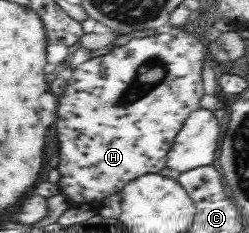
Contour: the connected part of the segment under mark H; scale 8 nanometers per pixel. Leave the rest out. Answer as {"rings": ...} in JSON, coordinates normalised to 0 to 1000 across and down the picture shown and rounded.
{"rings":[[[695,116],[679,137],[631,142],[627,150],[586,155],[574,163],[534,163],[510,189],[458,206],[422,232],[422,240],[398,240],[394,249],[365,249],[349,262],[317,275],[289,296],[289,330],[273,343],[265,386],[253,408],[237,412],[237,438],[225,455],[225,562],[233,588],[233,730],[241,738],[241,773],[233,794],[249,811],[249,833],[265,841],[269,858],[293,871],[293,880],[317,880],[325,871],[382,871],[414,863],[430,841],[486,828],[486,815],[518,785],[574,755],[574,747],[622,747],[643,730],[667,721],[671,657],[695,618],[703,584],[747,506],[775,481],[803,464],[799,438],[823,403],[815,386],[815,335],[807,309],[815,309],[815,266],[835,258],[835,206],[815,193],[815,180],[799,159],[783,159],[775,142],[743,133],[731,116]]]}

